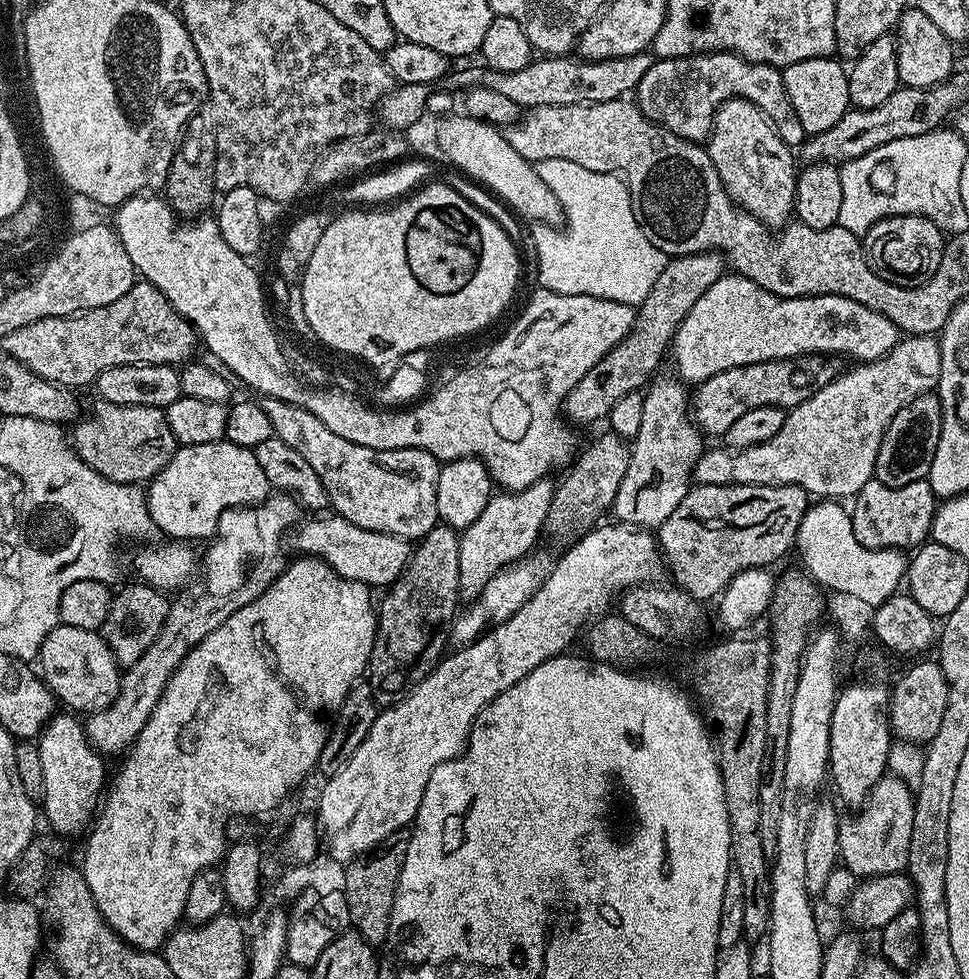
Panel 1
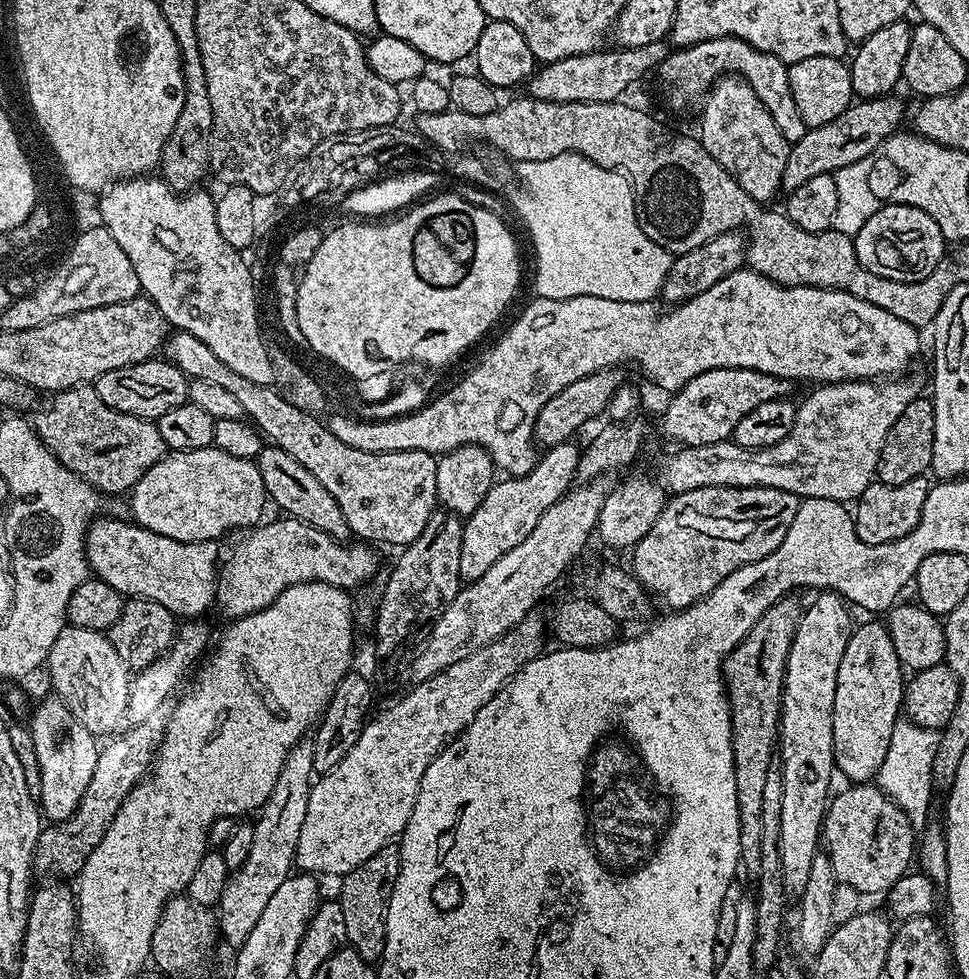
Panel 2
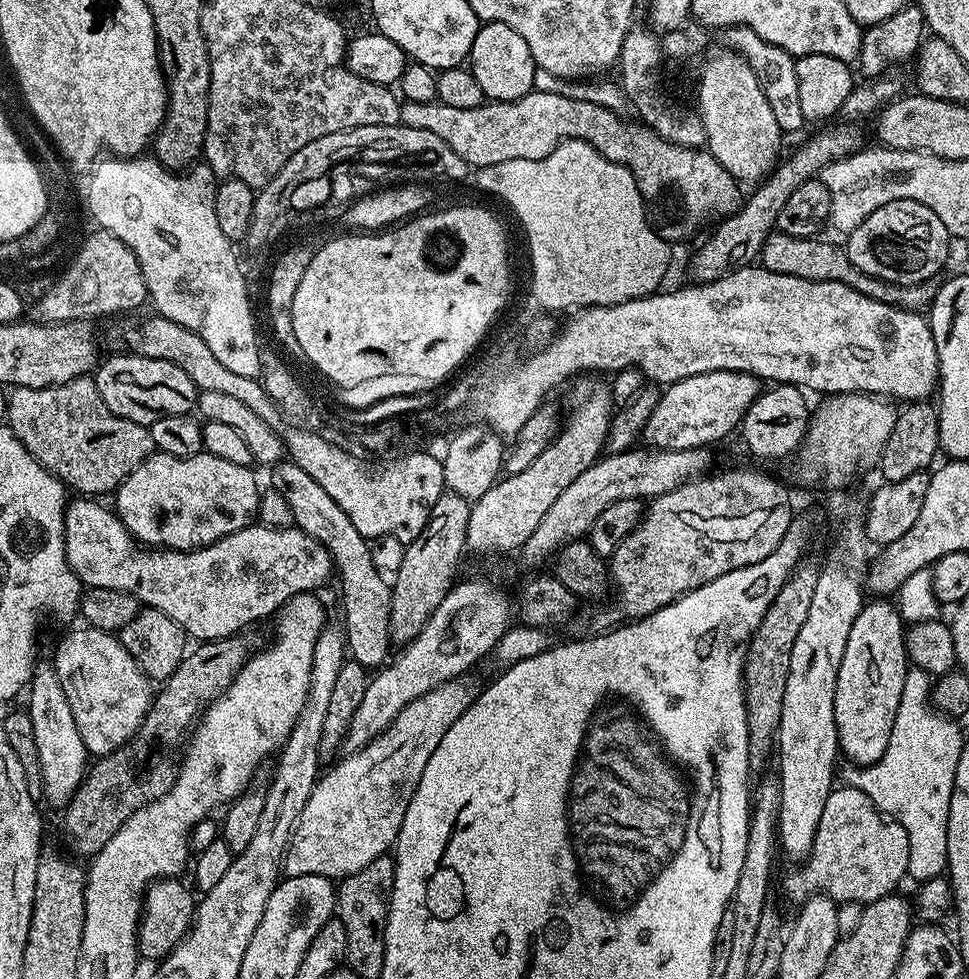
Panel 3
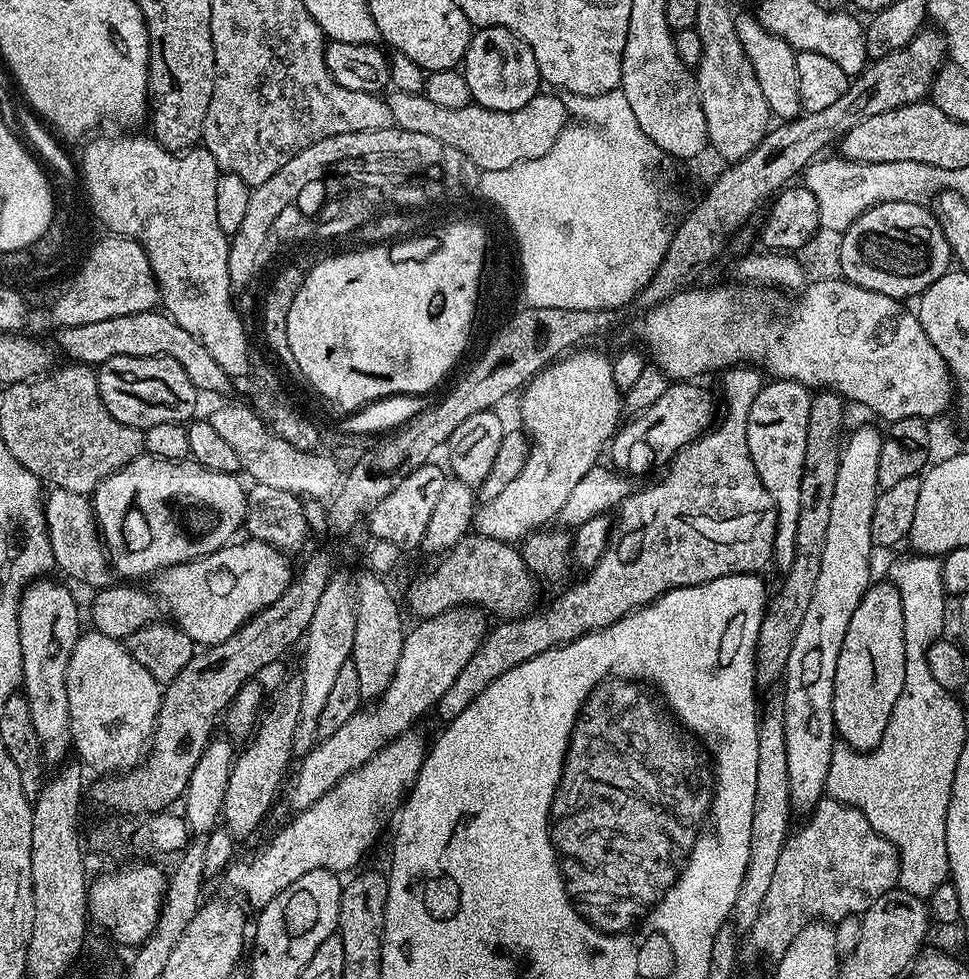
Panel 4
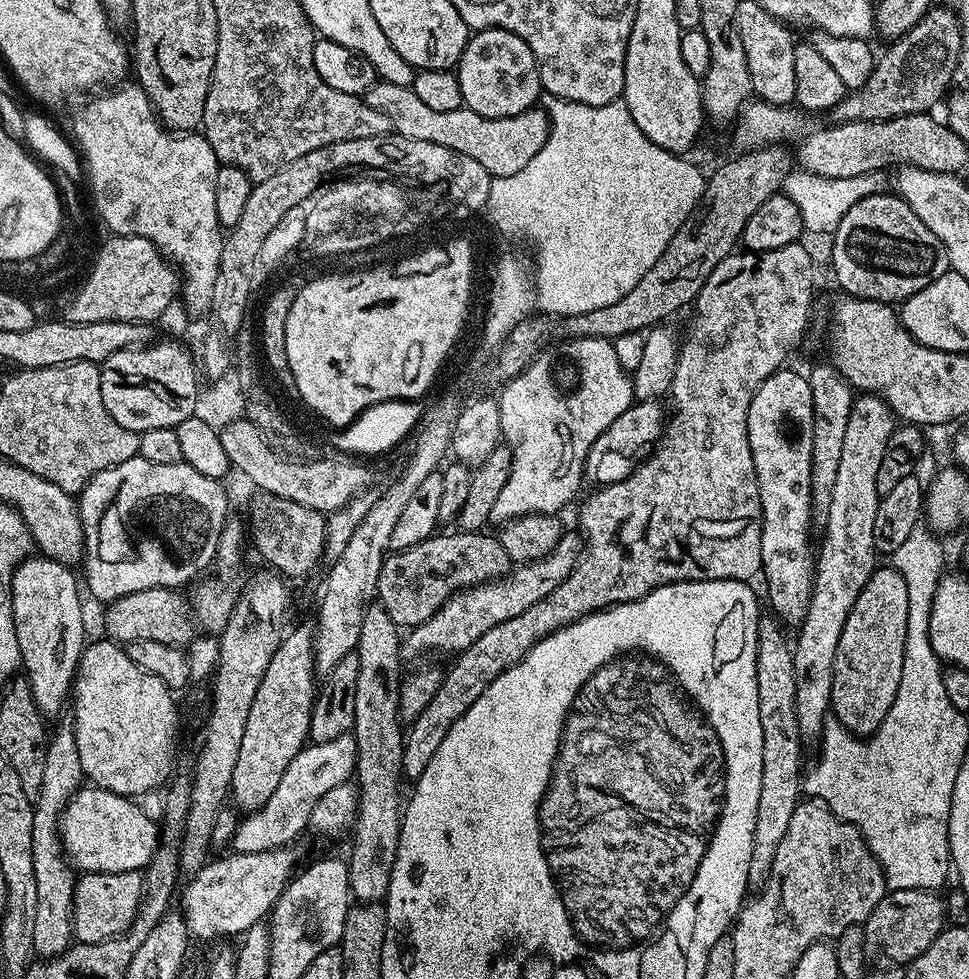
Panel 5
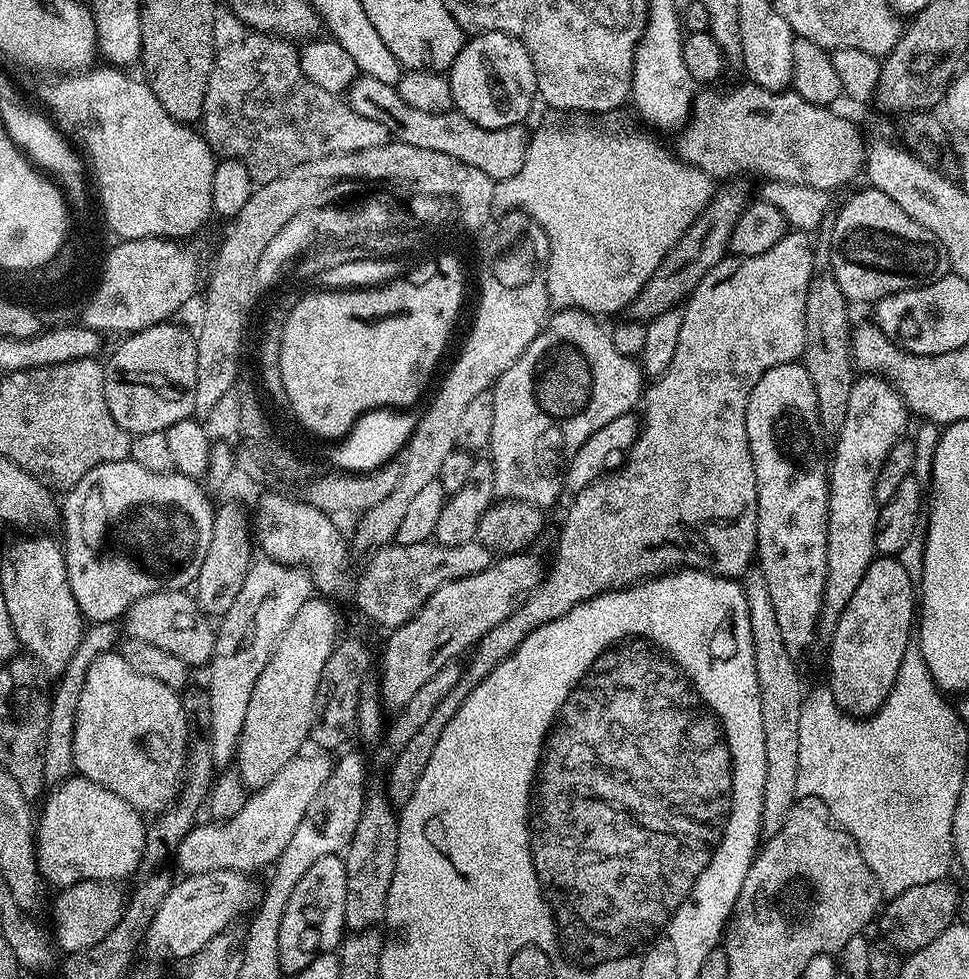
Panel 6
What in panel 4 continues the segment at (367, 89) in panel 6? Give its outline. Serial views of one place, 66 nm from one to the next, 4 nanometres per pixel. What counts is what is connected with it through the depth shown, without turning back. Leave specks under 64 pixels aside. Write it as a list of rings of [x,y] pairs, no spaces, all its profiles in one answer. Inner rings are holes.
[[[395,90],[389,91],[386,99],[395,127],[414,130],[414,134],[430,134],[430,138],[438,138],[438,142],[446,142],[446,146],[454,146],[454,150],[462,150],[462,154],[466,154],[466,158],[470,158],[470,162],[474,162],[474,166],[478,166],[481,172],[489,172],[490,170],[510,170],[510,166],[518,166],[527,160],[542,158],[542,154],[546,154],[550,146],[554,146],[558,134],[562,134],[566,126],[566,119],[564,120],[566,105],[559,95],[544,95],[538,94],[530,98],[526,106],[509,112],[486,110],[474,103],[462,106],[458,110],[446,110],[446,106],[434,106],[434,102],[430,102],[428,97],[421,93],[402,93]]]

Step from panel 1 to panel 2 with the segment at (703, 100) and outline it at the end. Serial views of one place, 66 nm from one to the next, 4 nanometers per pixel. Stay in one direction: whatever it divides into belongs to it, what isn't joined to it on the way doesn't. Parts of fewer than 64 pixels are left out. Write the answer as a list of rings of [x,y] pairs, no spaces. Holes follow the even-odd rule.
[[[710,38],[688,48],[677,47],[669,51],[666,62],[660,64],[659,76],[660,92],[672,108],[688,108],[696,103],[699,105],[723,76],[738,76],[751,86],[754,94],[758,94],[762,106],[770,110],[774,126],[782,130],[782,138],[786,138],[789,146],[796,144],[798,138],[802,138],[802,134],[809,130],[806,122],[802,122],[802,113],[798,111],[794,93],[790,90],[788,65],[774,58],[774,54],[754,50],[754,46],[750,46],[750,42],[742,42],[742,38]]]

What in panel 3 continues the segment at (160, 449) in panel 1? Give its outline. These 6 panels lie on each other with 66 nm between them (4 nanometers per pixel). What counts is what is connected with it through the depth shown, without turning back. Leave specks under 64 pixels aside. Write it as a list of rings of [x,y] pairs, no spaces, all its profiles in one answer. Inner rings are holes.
[[[91,375],[79,376],[70,382],[59,384],[58,386],[50,386],[49,388],[12,388],[8,396],[8,418],[6,424],[7,427],[12,429],[12,432],[18,438],[18,442],[22,442],[22,446],[26,446],[28,453],[30,453],[46,471],[57,476],[73,493],[83,494],[88,498],[103,497],[103,492],[108,492],[108,494],[115,493],[116,489],[120,487],[121,482],[124,481],[147,456],[151,456],[154,451],[152,433],[149,425],[130,422],[126,418],[122,418],[109,410],[106,406],[106,402],[102,402],[102,398],[96,389],[95,379],[93,379]]]

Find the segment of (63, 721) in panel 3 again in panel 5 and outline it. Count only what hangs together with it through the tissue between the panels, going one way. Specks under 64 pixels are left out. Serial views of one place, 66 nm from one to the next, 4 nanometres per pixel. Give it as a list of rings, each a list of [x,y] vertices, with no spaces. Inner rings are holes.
[[[33,554],[28,559],[23,560],[12,575],[12,621],[14,622],[14,634],[18,638],[22,672],[28,681],[28,689],[32,692],[36,709],[45,718],[56,715],[59,717],[61,715],[59,712],[63,708],[65,711],[66,701],[69,699],[76,679],[76,667],[86,647],[84,604],[80,601],[82,588],[78,583],[77,573],[75,576],[72,572],[75,571],[69,565],[60,564],[56,560],[49,560],[43,554]]]

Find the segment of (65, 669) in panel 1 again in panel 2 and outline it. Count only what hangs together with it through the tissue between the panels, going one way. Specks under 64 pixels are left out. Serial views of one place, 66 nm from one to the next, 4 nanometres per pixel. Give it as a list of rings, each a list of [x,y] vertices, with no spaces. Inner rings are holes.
[[[66,626],[58,638],[54,638],[54,646],[50,646],[47,672],[52,679],[51,691],[70,706],[70,714],[74,714],[86,730],[97,734],[115,733],[121,727],[119,724],[125,723],[133,673],[128,664],[118,658],[118,650],[114,650],[105,633]]]

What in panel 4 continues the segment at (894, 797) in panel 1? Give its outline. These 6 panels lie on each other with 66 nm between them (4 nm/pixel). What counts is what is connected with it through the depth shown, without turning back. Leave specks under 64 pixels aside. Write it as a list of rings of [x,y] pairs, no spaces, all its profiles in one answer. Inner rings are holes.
[[[821,798],[805,820],[782,846],[758,922],[746,934],[749,946],[760,956],[779,958],[800,928],[808,924],[860,916],[882,894],[897,887],[900,879],[896,847],[882,838],[856,808]]]

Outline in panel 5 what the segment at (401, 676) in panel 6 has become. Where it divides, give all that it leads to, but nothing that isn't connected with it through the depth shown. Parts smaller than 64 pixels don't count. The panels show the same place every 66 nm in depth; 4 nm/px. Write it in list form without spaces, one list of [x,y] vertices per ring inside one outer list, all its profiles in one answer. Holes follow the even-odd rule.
[[[565,534],[558,546],[554,546],[554,550],[546,554],[546,558],[532,560],[528,564],[516,564],[500,579],[457,592],[432,617],[403,637],[400,645],[401,657],[408,661],[415,656],[424,656],[427,652],[459,654],[466,651],[475,640],[482,638],[482,634],[486,634],[486,630],[490,630],[490,626],[498,626],[498,622],[506,622],[506,618],[518,618],[522,610],[530,610],[534,602],[542,602],[546,594],[556,590],[578,562],[581,551],[581,541],[571,540],[571,535]]]

